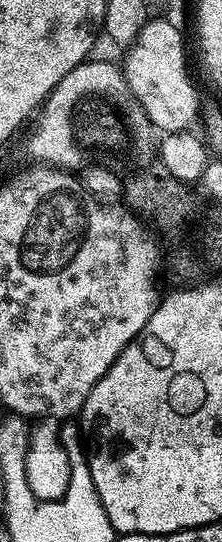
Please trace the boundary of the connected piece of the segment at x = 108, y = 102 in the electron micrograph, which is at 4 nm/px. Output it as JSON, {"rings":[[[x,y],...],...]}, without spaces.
{"rings":[[[85,60],[78,63],[53,90],[48,93],[48,99],[40,107],[31,123],[32,135],[28,138],[28,150],[41,163],[57,170],[79,172],[89,166],[98,166],[125,172],[136,172],[147,167],[148,162],[158,154],[158,131],[152,125],[150,116],[138,104],[130,84],[124,79],[124,71],[112,62],[92,62]]]}

